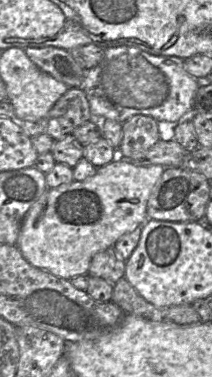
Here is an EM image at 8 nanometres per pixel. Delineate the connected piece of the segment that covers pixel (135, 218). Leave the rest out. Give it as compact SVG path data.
M116 158L85 181L49 189L25 216L16 243L32 265L58 278L87 275L94 256L114 247L148 221L148 203L165 167L139 166Z

